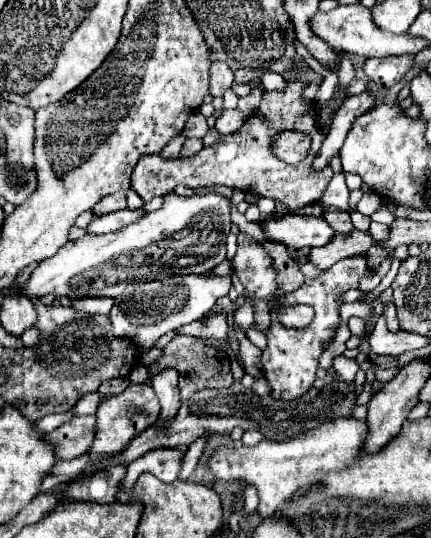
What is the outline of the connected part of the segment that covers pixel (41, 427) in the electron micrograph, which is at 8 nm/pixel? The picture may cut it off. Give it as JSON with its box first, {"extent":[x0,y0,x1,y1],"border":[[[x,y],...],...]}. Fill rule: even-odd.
{"extent":[34,412,72,434],"border":[[[66,412],[66,414],[48,414],[48,416],[44,416],[42,420],[38,420],[38,422],[34,424],[34,428],[36,428],[40,434],[46,434],[46,432],[52,432],[52,430],[56,430],[58,426],[62,426],[66,420],[70,420],[70,416],[72,416],[72,412]]]}

